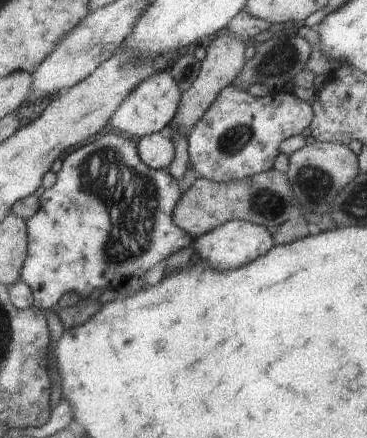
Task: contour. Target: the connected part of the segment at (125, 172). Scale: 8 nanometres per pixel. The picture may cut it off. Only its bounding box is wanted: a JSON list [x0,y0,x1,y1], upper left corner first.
[22,133,195,311]

